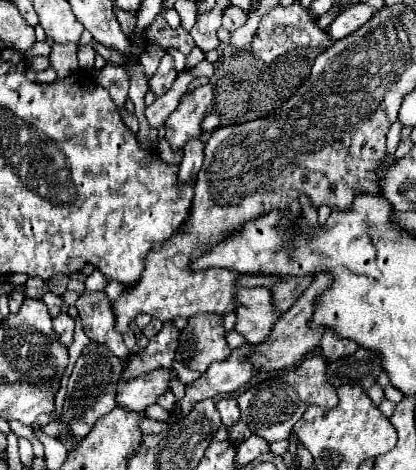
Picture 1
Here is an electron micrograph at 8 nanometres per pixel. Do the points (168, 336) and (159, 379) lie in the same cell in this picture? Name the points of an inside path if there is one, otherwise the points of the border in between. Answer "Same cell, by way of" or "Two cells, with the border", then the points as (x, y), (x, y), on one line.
Two cells, with the border (122, 377), (134, 379), (163, 367), (167, 369), (173, 368)

